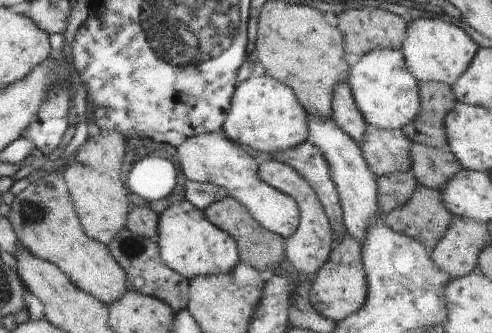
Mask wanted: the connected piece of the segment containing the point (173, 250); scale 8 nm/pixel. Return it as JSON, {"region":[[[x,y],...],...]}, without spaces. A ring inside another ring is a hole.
{"region":[[[182,200],[158,216],[157,237],[161,260],[171,270],[187,277],[228,274],[240,262],[237,243],[229,233],[217,228],[193,204]]]}

